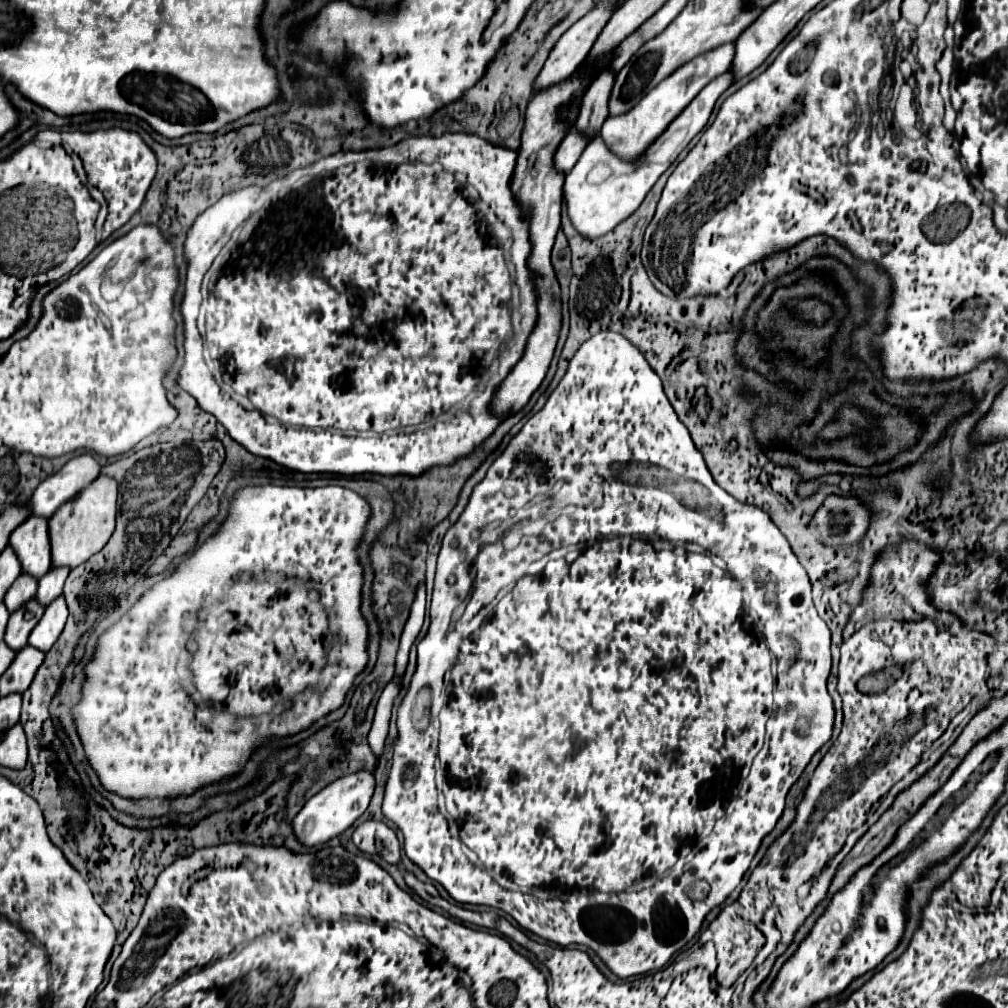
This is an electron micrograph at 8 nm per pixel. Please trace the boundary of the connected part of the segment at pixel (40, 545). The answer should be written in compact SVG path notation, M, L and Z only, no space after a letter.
M32 515L26 519L14 533L10 535L10 545L14 547L20 563L22 563L22 573L30 573L36 579L40 579L52 565L52 553L50 553L50 537L48 537L48 519L40 515Z

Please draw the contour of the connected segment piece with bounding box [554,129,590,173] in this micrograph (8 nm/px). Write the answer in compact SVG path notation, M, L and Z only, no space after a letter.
M572 129L572 131L566 135L566 139L560 143L558 151L556 151L556 159L554 159L556 167L558 167L558 169L564 169L564 171L568 173L568 171L576 165L578 157L582 155L582 151L586 149L588 143L590 143L590 139L588 139L584 133Z

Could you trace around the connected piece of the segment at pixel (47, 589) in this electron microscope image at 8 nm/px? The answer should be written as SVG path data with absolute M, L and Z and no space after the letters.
M52 567L40 581L38 581L38 601L44 603L44 607L56 599L60 593L62 593L62 587L64 587L64 581L70 573L70 567Z

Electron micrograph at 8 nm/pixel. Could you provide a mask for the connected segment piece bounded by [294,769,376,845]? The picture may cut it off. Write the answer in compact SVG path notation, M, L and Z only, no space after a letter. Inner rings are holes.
M366 769L350 773L350 775L344 775L344 777L336 779L336 781L332 781L322 791L318 791L302 807L302 811L296 815L296 819L294 819L294 833L296 833L296 837L304 845L318 845L318 843L330 841L332 837L338 837L340 833L344 833L368 809L368 803L372 799L374 787L376 787L374 775L370 771L366 771ZM308 823L312 823L310 831L306 831Z

